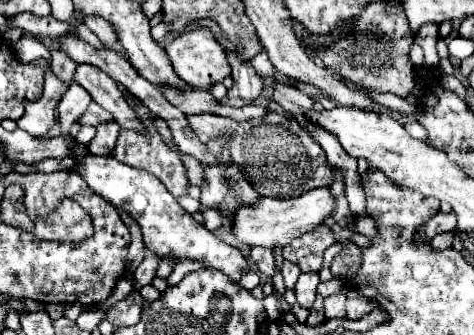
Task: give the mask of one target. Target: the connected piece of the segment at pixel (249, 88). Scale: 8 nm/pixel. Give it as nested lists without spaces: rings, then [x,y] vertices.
[[[228,53],[228,61],[232,69],[244,69],[242,73],[234,73],[234,85],[228,89],[228,95],[220,99],[220,105],[230,105],[230,107],[244,107],[250,105],[254,99],[260,97],[262,93],[262,79],[256,73],[256,69],[250,63],[244,63],[238,59],[236,53]]]

